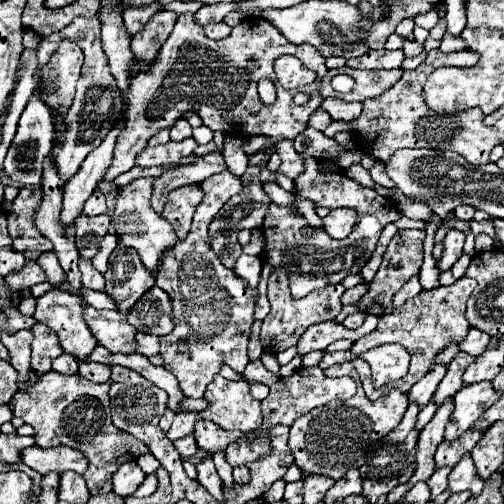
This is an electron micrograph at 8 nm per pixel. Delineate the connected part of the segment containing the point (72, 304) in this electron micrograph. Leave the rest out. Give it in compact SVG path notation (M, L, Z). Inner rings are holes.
M47 291L37 297L35 319L51 327L63 345L65 353L85 359L97 345L87 323L83 321L83 299L69 291Z

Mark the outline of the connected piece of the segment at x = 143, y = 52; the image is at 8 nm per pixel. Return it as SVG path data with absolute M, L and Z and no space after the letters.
M171 11L155 13L151 21L139 31L139 35L131 39L131 51L135 53L135 59L139 63L149 63L151 59L155 59L159 47L169 37L175 21L177 21L177 15Z

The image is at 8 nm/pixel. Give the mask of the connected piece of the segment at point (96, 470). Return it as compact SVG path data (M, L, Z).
M49 371L45 375L41 375L41 381L27 387L27 391L17 391L13 395L11 407L13 407L13 415L21 417L25 423L29 423L35 429L35 443L39 447L55 447L55 445L67 445L73 449L79 449L87 459L89 459L89 469L85 471L85 481L87 487L91 491L91 495L99 495L99 493L109 493L111 491L111 475L119 469L119 465L127 463L127 461L135 461L141 455L149 453L149 447L139 441L137 437L117 429L111 423L111 409L109 409L109 387L113 381L107 383L91 383L89 379L81 377L81 375L61 375L57 371Z

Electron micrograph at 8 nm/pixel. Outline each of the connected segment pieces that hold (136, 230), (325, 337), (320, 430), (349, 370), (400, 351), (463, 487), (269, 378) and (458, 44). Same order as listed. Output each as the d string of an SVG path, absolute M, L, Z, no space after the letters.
M143 177L143 179L135 179L125 187L117 187L117 195L115 195L115 209L113 209L113 225L117 231L117 237L121 243L125 243L127 247L133 247L135 251L139 251L143 265L149 271L157 271L159 259L163 255L163 251L171 249L177 241L177 235L173 231L173 227L151 209L151 193L153 193L153 183L155 177Z
M367 313L365 323L363 323L359 329L355 329L355 331L345 329L345 327L343 327L341 323L337 323L337 321L327 321L327 323L319 323L319 325L315 325L315 327L309 327L309 329L301 335L301 339L299 339L299 343L297 343L299 355L305 355L305 353L315 351L315 349L325 351L327 345L333 343L333 341L337 341L337 339L357 341L357 339L361 339L363 335L371 333L373 327L377 327L377 323L379 323L379 317Z
M359 383L355 397L347 399L339 409L317 407L291 425L289 447L295 455L295 463L299 465L303 475L315 473L327 475L335 481L341 479L345 471L359 469L365 463L371 447L399 425L399 419L403 419L407 405L407 395L399 389L391 389L387 397L381 397L377 401L369 401Z
M341 363L341 365L329 367L329 369L325 369L325 375L351 375L351 377L357 381L357 373L355 373L355 369L351 367L351 363Z
M379 345L363 353L363 359L373 371L373 387L385 387L407 375L409 355L405 347L399 345Z
M463 455L463 459L451 469L449 473L449 489L451 493L461 493L461 491L471 491L471 495L479 495L483 489L483 481L479 479L471 455Z
M261 361L248 363L245 371L243 371L243 375L245 375L247 381L259 381L259 383L265 383L265 385L273 385L279 379L275 373L265 369L265 365Z
M445 33L443 41L441 41L441 45L439 45L439 51L447 53L447 51L461 51L461 49L465 49L463 39L461 39L461 37L453 37L453 35Z

